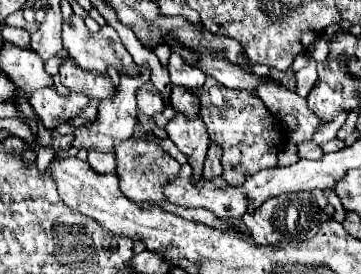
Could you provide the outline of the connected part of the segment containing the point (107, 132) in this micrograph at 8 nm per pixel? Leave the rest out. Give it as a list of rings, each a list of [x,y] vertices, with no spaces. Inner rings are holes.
[[[145,65],[137,67],[139,75],[137,77],[129,77],[127,73],[119,73],[119,85],[115,89],[115,95],[109,101],[101,101],[99,103],[99,113],[97,119],[81,129],[75,129],[75,141],[73,145],[79,149],[97,149],[97,151],[113,151],[113,145],[125,139],[133,137],[135,125],[137,125],[137,103],[135,103],[135,93],[139,89],[141,83],[149,83],[151,71]]]

